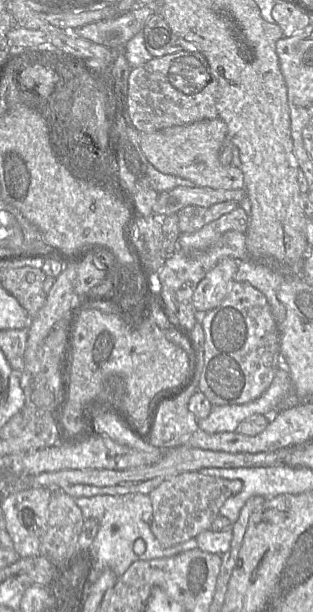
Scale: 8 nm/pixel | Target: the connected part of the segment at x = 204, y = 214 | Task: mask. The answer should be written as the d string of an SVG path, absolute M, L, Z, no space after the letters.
M235 201L217 203L210 207L187 206L177 213L180 232L181 234L197 232L237 207L239 207L239 203Z

